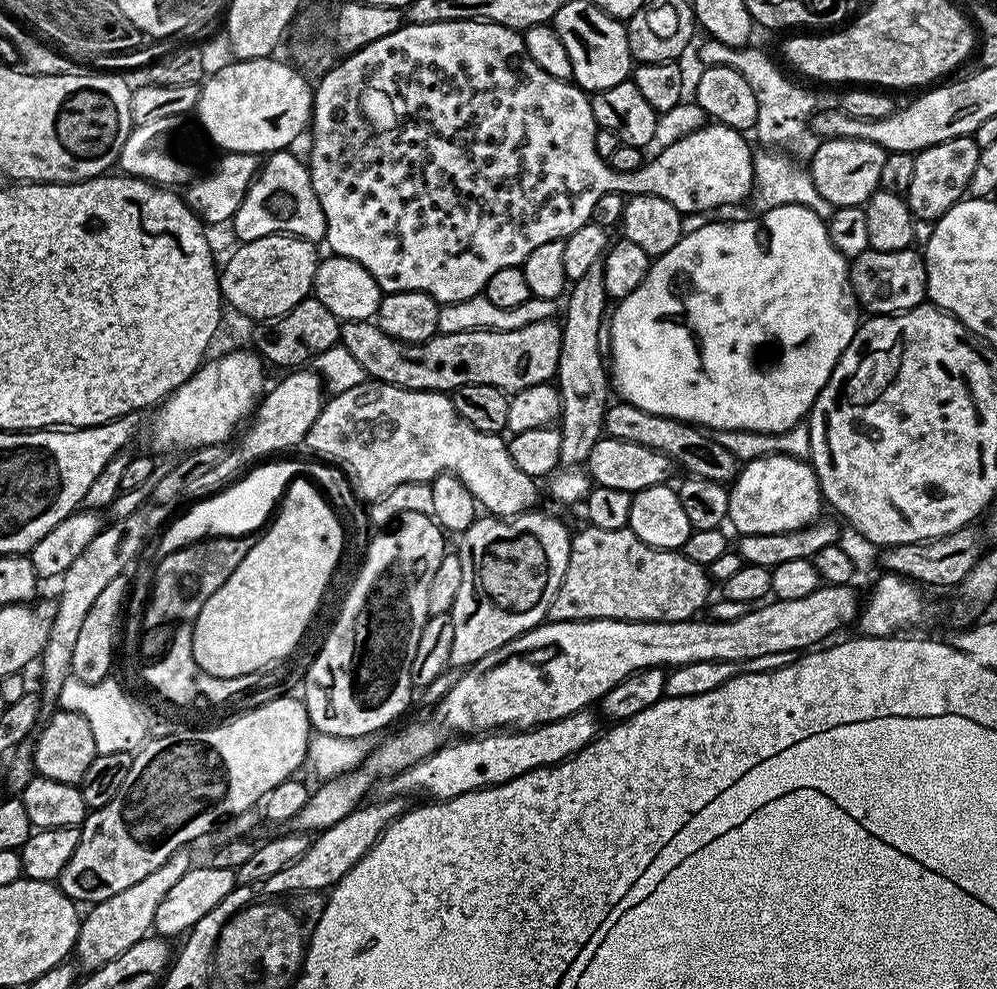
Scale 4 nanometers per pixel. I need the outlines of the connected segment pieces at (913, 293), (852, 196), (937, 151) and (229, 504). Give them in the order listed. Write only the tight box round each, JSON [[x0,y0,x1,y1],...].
[[850,247,928,316],[810,140,888,209],[906,136,980,222],[155,460,301,557]]

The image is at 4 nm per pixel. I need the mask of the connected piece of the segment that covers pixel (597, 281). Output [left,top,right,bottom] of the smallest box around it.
[554,263,610,468]

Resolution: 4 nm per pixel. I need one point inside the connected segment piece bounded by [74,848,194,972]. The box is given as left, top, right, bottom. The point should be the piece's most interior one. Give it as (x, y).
(112, 926)

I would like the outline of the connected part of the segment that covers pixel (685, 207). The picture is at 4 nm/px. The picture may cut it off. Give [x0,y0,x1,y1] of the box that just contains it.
[306,20,755,306]

